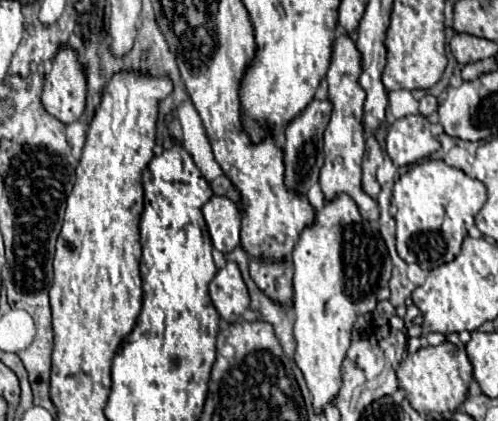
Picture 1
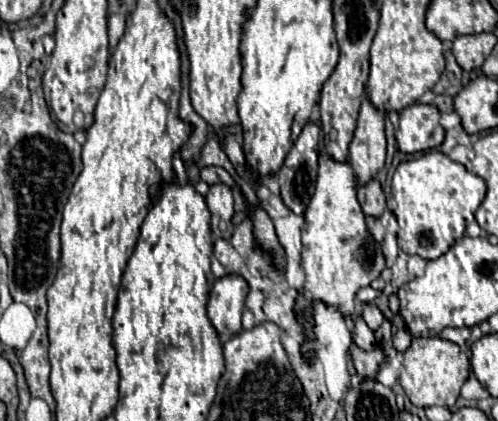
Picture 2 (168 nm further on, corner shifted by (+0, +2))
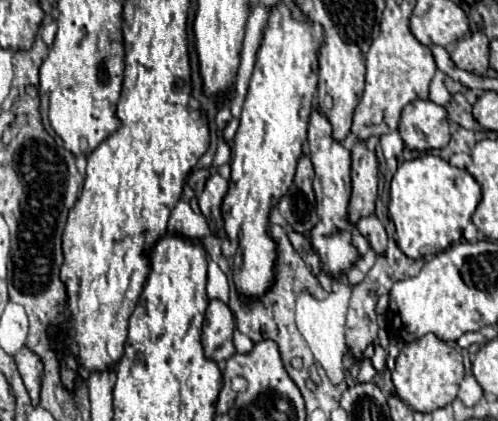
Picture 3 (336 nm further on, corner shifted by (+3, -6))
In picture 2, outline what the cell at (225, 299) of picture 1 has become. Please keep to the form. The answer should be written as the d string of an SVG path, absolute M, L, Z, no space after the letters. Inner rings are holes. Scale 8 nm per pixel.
M226 274L214 282L208 302L208 318L218 334L242 330L242 310L248 296L248 282L240 274Z

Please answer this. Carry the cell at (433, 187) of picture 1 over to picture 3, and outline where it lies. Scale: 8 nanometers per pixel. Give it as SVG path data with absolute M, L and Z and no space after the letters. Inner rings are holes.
M431 153L403 162L391 182L389 218L397 228L397 244L409 258L427 258L443 252L462 237L481 198L481 186L467 170L455 168Z

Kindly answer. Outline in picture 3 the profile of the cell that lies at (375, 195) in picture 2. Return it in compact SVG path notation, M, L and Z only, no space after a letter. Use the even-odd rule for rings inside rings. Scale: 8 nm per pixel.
M375 214L367 216L365 220L359 220L357 230L369 240L369 246L375 250L377 256L385 254L385 250L387 250L387 234L385 234L385 228L383 228L383 224L379 222L379 218Z

